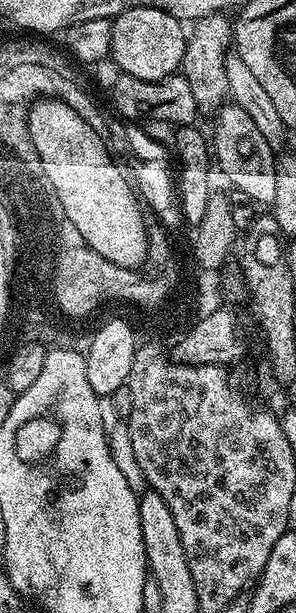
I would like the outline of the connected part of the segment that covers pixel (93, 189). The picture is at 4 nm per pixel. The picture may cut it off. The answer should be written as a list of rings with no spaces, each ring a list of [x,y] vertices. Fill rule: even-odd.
[[[41,98],[29,108],[28,129],[64,217],[107,262],[137,269],[147,258],[147,230],[142,208],[133,185],[128,185],[123,170],[108,157],[103,135],[70,110],[70,106],[55,98]]]

